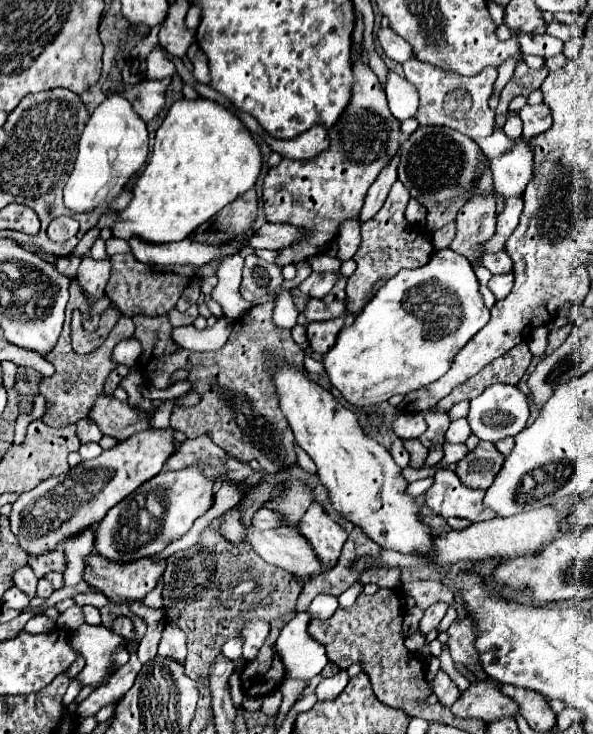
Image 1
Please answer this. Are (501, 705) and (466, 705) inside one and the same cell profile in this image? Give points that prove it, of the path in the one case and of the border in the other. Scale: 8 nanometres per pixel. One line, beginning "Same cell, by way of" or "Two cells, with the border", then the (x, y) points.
Same cell, by way of (468, 700)

